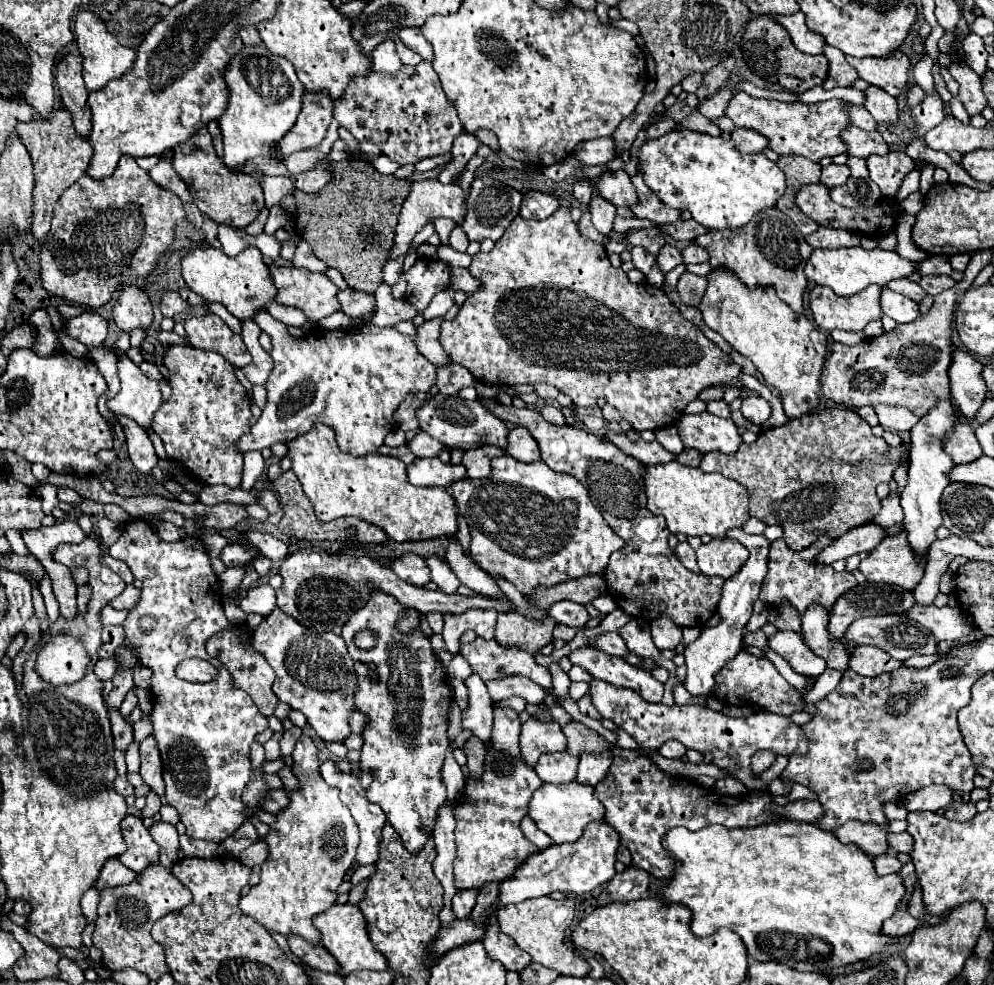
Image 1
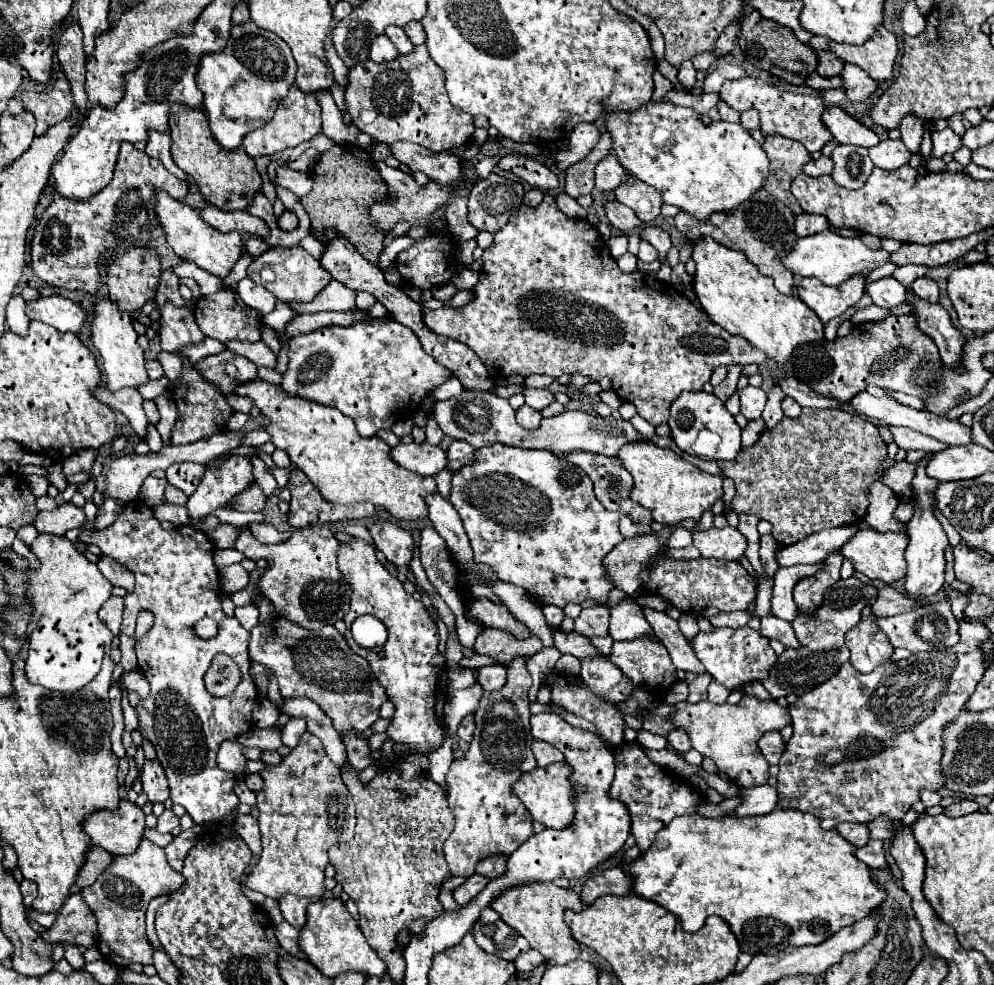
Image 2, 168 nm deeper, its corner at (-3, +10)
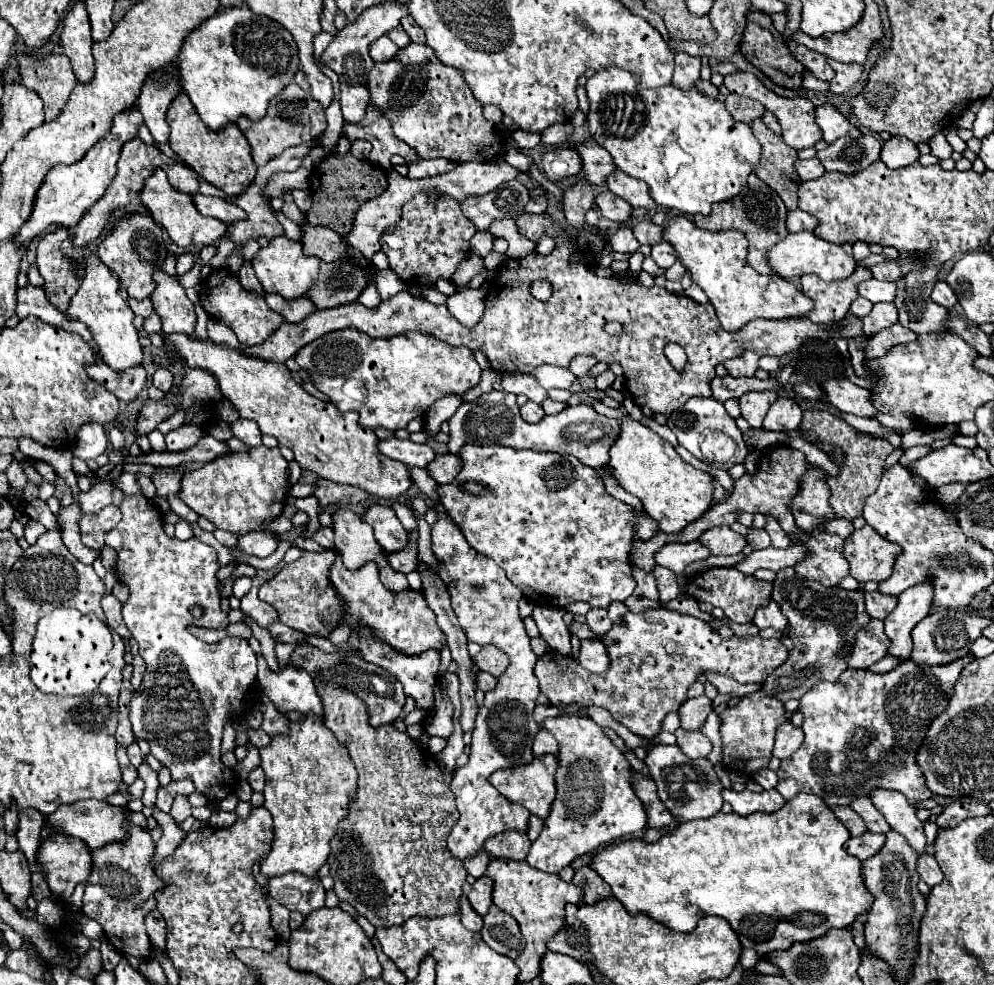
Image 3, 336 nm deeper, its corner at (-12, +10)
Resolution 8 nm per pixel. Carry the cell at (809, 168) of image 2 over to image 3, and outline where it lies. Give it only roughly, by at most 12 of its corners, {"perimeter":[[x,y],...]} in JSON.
{"perimeter":[[818,158],[798,160],[802,180],[814,180],[826,174]]}

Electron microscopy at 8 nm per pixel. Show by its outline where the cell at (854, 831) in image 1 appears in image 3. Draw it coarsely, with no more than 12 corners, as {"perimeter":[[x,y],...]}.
{"perimeter":[[832,808],[850,836],[868,832],[862,818],[852,808]]}

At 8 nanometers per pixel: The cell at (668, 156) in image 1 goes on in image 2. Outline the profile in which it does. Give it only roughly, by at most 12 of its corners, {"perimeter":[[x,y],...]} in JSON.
{"perimeter":[[665,100],[603,112],[619,164],[707,220],[763,186],[741,124]]}

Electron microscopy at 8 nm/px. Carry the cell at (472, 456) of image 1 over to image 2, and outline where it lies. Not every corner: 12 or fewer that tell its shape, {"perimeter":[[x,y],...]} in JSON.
{"perimeter":[[457,442],[449,444],[447,466],[457,472],[461,466],[471,464],[473,448]]}

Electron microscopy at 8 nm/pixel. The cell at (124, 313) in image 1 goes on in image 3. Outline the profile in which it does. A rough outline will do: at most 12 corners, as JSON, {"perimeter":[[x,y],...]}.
{"perimeter":[[130,216],[98,258],[132,298],[154,292],[166,260],[162,228]]}

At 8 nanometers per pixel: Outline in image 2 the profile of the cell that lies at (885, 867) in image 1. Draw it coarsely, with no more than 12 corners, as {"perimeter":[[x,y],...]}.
{"perimeter":[[869,840],[855,854],[871,870],[887,864],[883,842]]}

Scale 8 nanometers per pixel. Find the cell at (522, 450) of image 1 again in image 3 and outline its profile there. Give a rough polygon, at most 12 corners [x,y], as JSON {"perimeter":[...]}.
{"perimeter":[[526,402],[520,414],[526,422],[540,422],[544,410],[540,404]]}

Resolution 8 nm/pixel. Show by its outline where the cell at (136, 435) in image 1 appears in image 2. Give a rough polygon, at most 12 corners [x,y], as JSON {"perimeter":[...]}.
{"perimeter":[[135,388],[109,392],[93,390],[99,402],[123,412],[141,440],[145,440],[147,418],[143,398]]}

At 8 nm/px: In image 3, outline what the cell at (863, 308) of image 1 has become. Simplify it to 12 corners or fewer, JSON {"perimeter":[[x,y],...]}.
{"perimeter":[[858,266],[850,278],[824,282],[802,276],[802,292],[814,302],[808,318],[830,324],[848,314],[858,284],[872,272]]}

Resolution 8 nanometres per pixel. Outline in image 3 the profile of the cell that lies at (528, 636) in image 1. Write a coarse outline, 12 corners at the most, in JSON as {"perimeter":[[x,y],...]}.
{"perimeter":[[494,646],[474,656],[482,672],[496,678],[508,668],[506,652]]}

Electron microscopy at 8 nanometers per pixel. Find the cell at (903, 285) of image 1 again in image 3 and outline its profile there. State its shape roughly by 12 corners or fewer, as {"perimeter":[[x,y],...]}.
{"perimeter":[[936,282],[932,300],[946,308],[956,304],[956,296],[946,282]]}

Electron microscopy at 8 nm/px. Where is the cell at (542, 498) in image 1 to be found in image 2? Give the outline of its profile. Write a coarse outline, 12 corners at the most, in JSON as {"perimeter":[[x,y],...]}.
{"perimeter":[[475,450],[473,558],[541,604],[607,606],[621,516],[563,456]]}

